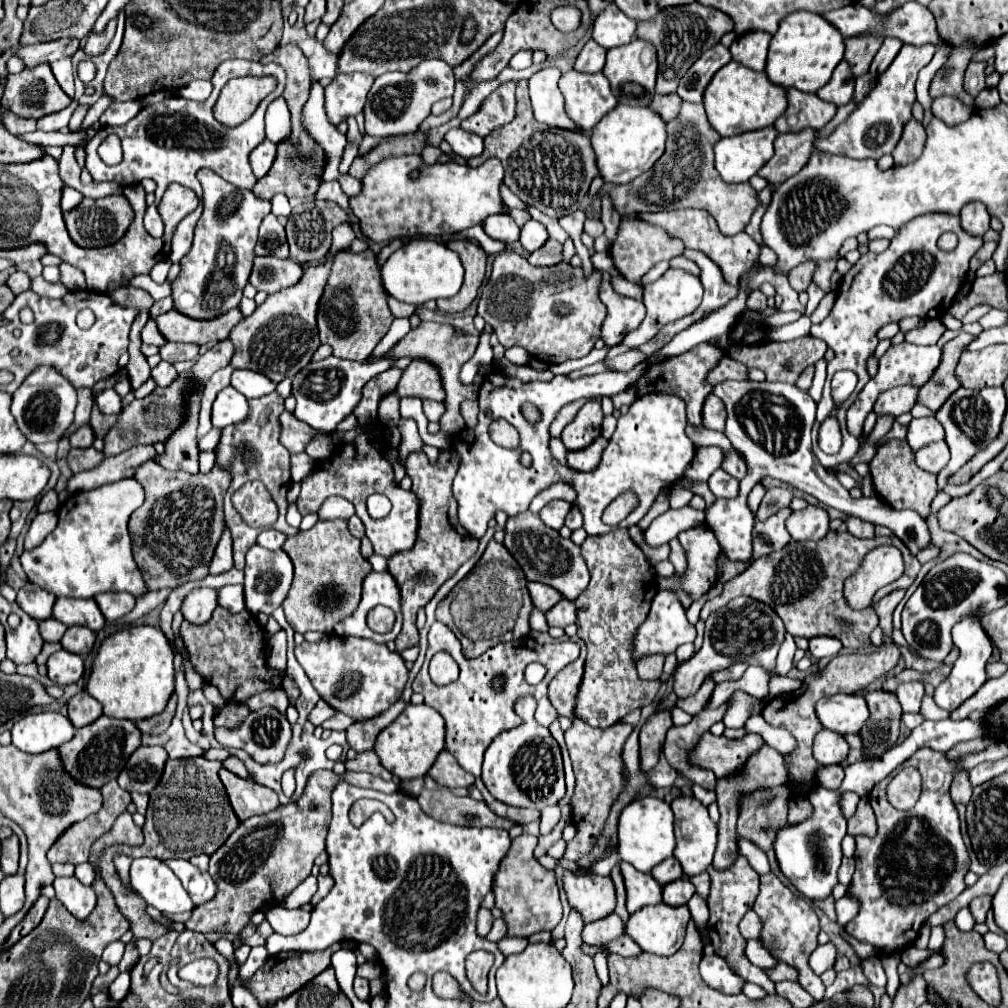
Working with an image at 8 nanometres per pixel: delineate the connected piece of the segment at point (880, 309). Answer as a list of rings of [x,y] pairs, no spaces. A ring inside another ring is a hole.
[[[950,214],[916,216],[914,220],[910,220],[910,224],[902,226],[896,232],[896,236],[890,240],[890,246],[882,254],[868,252],[860,256],[860,260],[842,276],[834,308],[830,310],[824,322],[810,328],[810,336],[824,340],[828,348],[832,348],[836,354],[834,360],[828,362],[828,376],[826,376],[822,400],[818,402],[818,416],[812,430],[814,454],[826,470],[834,470],[838,464],[848,462],[860,448],[860,440],[852,436],[846,428],[842,428],[842,418],[846,416],[846,410],[856,400],[864,384],[870,380],[866,372],[866,360],[876,350],[878,344],[876,330],[888,322],[898,322],[906,316],[918,316],[920,320],[934,320],[940,318],[944,312],[948,312],[968,272],[968,262],[980,246],[982,246],[982,236],[970,236],[968,232],[964,232],[958,216],[950,216]],[[944,232],[958,234],[960,242],[954,248],[954,252],[942,252],[936,246],[940,234]],[[838,370],[852,370],[858,376],[858,384],[854,392],[840,406],[836,406],[836,402],[830,396],[830,380]],[[830,416],[838,420],[842,432],[842,448],[834,456],[824,454],[818,446],[818,428]]]

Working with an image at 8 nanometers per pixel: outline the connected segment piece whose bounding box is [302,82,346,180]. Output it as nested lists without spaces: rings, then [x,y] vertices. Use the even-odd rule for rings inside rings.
[[[312,82],[310,88],[310,100],[306,102],[302,110],[302,122],[308,134],[318,140],[326,152],[326,168],[322,174],[322,180],[340,180],[338,162],[342,158],[346,136],[336,130],[336,126],[328,120],[326,108],[324,108],[324,88],[318,82]]]

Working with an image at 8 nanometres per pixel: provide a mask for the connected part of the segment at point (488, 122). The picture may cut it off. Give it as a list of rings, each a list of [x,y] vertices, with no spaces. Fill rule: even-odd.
[[[506,82],[500,84],[478,108],[476,114],[472,114],[470,118],[462,120],[460,128],[472,134],[478,134],[480,138],[488,136],[492,130],[510,124],[514,120],[514,82]]]

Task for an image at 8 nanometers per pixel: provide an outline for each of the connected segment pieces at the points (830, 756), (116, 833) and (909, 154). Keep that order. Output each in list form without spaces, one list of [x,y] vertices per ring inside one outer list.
[[[820,730],[814,738],[812,750],[818,764],[828,766],[828,764],[840,764],[848,756],[850,746],[840,734],[834,734],[832,730]]]
[[[124,812],[118,816],[116,824],[112,826],[112,830],[108,834],[104,834],[102,838],[96,840],[94,848],[92,848],[92,856],[90,856],[90,864],[94,864],[102,852],[104,846],[110,846],[114,842],[124,842],[124,844],[130,844],[130,846],[140,846],[144,844],[144,834],[142,834],[142,828],[134,824],[132,820],[132,814],[130,812]]]
[[[910,118],[906,122],[904,134],[902,134],[898,146],[892,152],[894,162],[896,164],[910,164],[910,162],[914,162],[922,154],[924,142],[926,142],[926,130],[924,130],[922,122],[918,122],[916,118]]]

